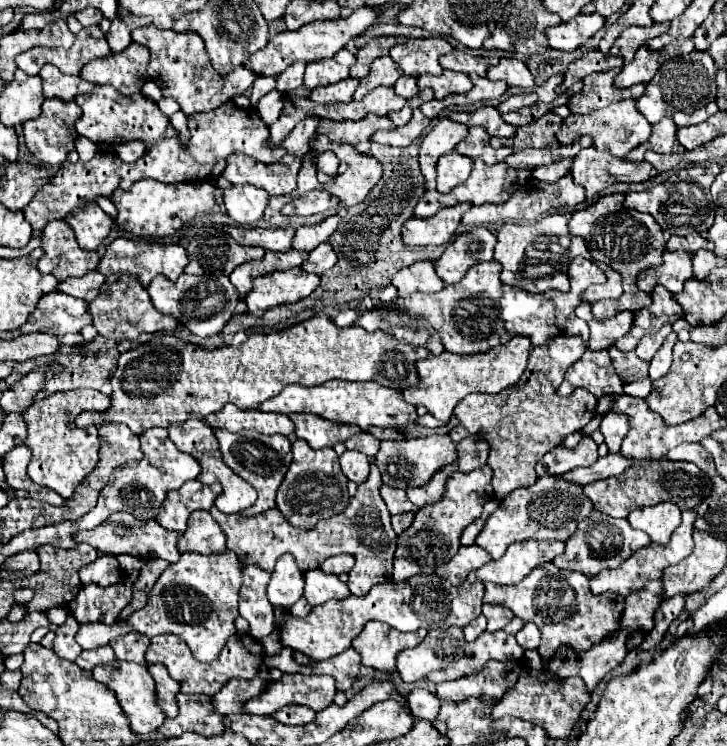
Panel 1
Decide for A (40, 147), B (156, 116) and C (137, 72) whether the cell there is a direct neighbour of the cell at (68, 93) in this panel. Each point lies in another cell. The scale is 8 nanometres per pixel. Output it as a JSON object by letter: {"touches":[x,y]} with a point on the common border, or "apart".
{"A":{"touches":[59,99]},"B":{"touches":[84,93]},"C":{"touches":[87,80]}}

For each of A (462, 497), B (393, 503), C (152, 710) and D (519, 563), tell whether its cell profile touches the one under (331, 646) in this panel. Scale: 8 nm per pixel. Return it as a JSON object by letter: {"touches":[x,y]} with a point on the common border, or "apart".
{"A":{"touches":[411,576]},"B":"apart","C":"apart","D":{"touches":[475,581]}}

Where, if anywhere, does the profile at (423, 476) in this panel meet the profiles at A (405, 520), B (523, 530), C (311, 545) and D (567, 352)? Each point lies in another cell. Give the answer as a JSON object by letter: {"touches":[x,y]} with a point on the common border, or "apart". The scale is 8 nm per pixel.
{"A":"apart","B":"apart","C":{"touches":[379,471]},"D":{"touches":[451,438]}}

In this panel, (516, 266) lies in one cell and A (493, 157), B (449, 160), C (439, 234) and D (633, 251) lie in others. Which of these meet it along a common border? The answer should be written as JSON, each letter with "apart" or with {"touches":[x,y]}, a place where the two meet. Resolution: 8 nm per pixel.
{"A":"apart","B":"apart","C":"apart","D":{"touches":[577,235]}}

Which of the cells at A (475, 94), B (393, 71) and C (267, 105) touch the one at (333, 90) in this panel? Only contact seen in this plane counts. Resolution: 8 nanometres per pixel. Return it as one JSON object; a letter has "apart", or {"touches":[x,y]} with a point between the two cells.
{"A":"apart","B":{"touches":[356,89]},"C":"apart"}

